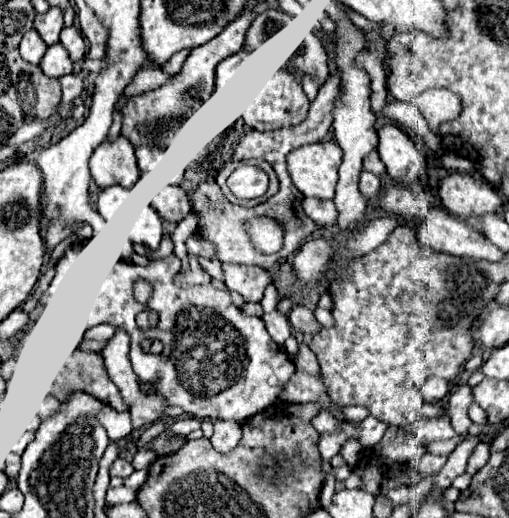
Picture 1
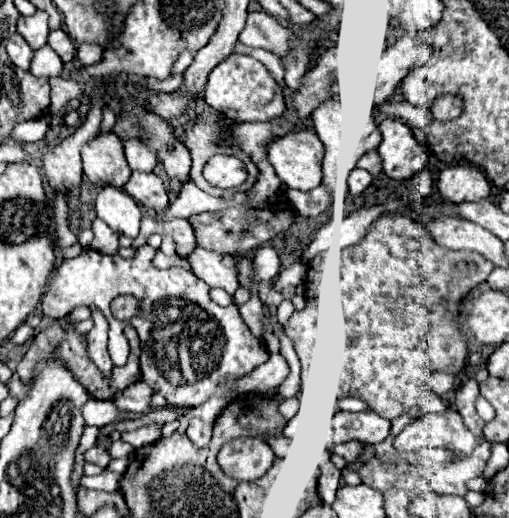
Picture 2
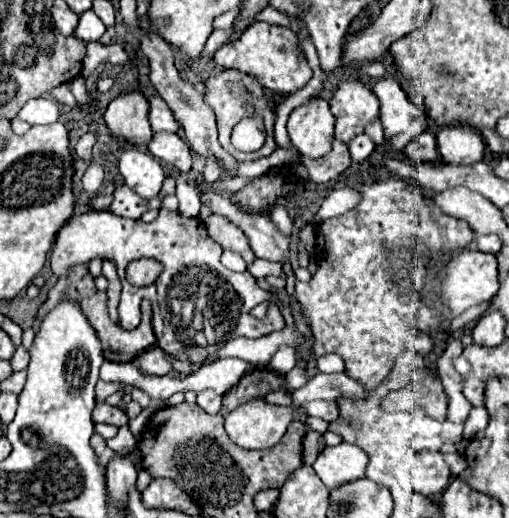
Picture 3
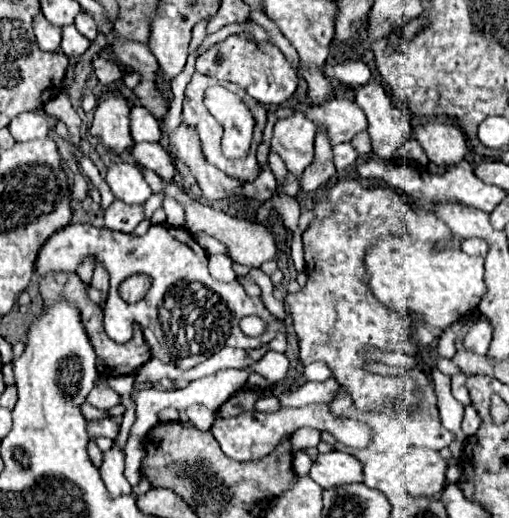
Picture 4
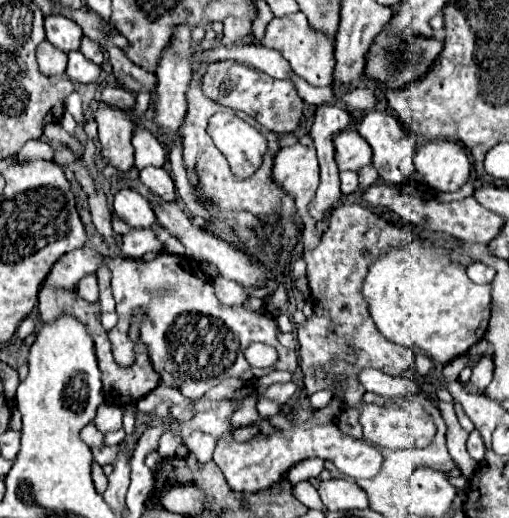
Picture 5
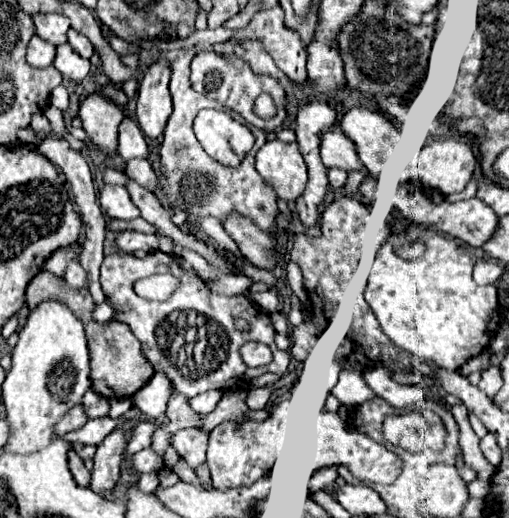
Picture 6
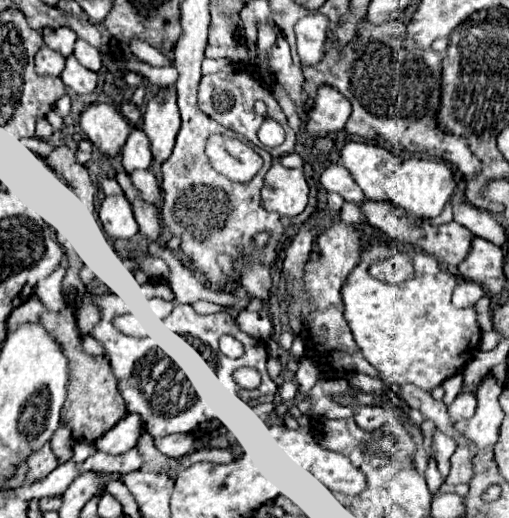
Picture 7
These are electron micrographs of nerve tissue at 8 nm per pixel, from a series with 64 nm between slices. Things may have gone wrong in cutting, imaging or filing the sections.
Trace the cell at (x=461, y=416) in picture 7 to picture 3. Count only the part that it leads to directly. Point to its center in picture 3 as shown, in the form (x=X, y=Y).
(x=490, y=332)

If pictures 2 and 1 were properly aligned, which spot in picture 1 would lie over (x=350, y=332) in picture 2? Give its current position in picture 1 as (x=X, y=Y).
(x=350, y=339)

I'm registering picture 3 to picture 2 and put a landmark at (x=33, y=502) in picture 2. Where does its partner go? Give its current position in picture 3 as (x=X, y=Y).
(x=48, y=462)

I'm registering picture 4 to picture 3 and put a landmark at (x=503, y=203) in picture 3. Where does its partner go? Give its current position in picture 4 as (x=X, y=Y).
(x=491, y=206)

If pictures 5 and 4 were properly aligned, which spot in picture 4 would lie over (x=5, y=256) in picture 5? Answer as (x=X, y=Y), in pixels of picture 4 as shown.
(x=0, y=229)

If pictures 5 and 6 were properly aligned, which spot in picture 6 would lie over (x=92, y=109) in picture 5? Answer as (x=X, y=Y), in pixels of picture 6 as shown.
(x=80, y=105)

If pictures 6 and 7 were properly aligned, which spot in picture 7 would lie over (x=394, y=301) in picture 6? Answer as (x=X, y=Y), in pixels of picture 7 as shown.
(x=372, y=322)

